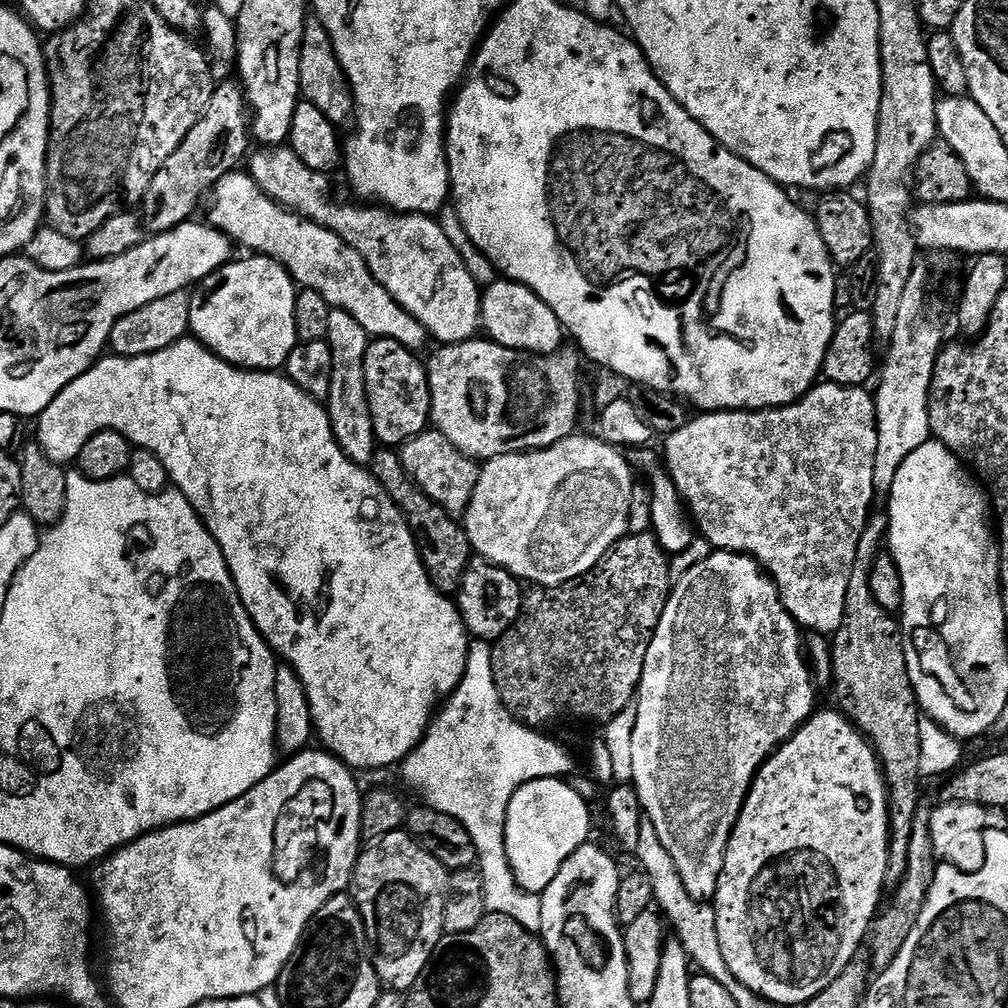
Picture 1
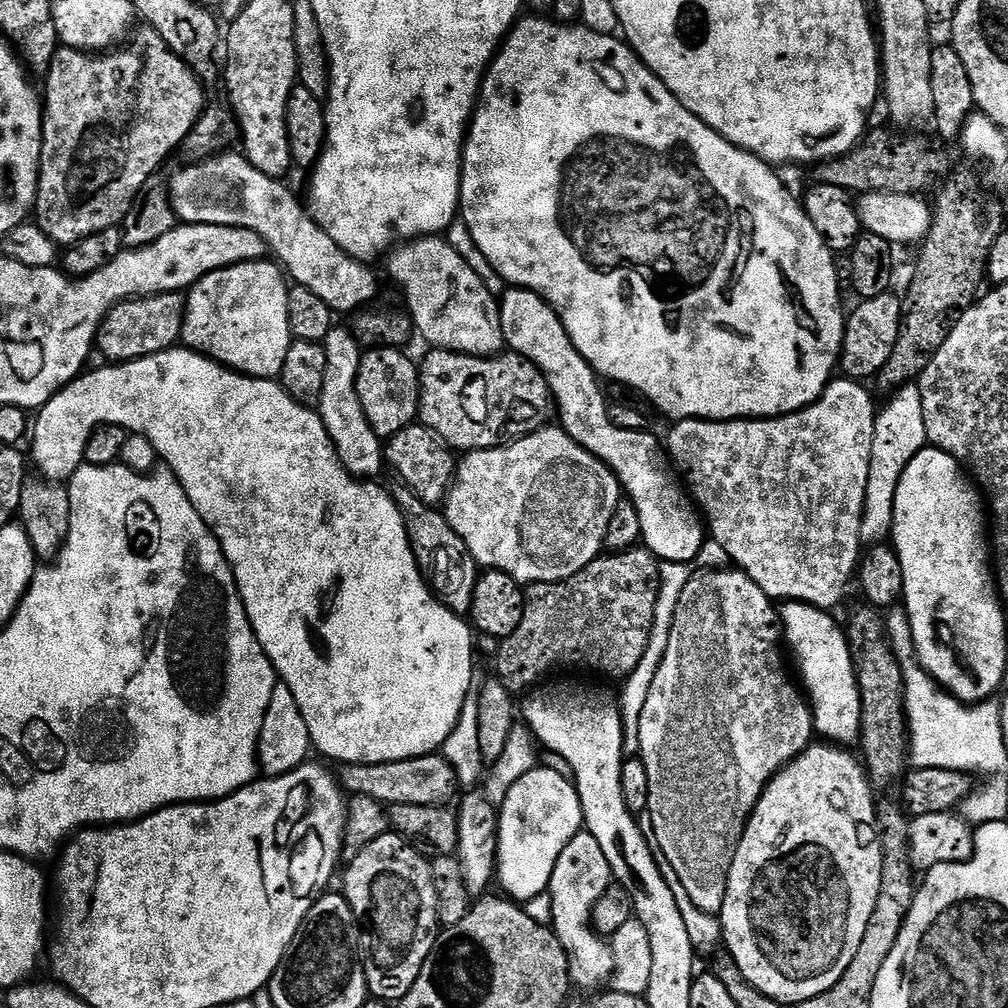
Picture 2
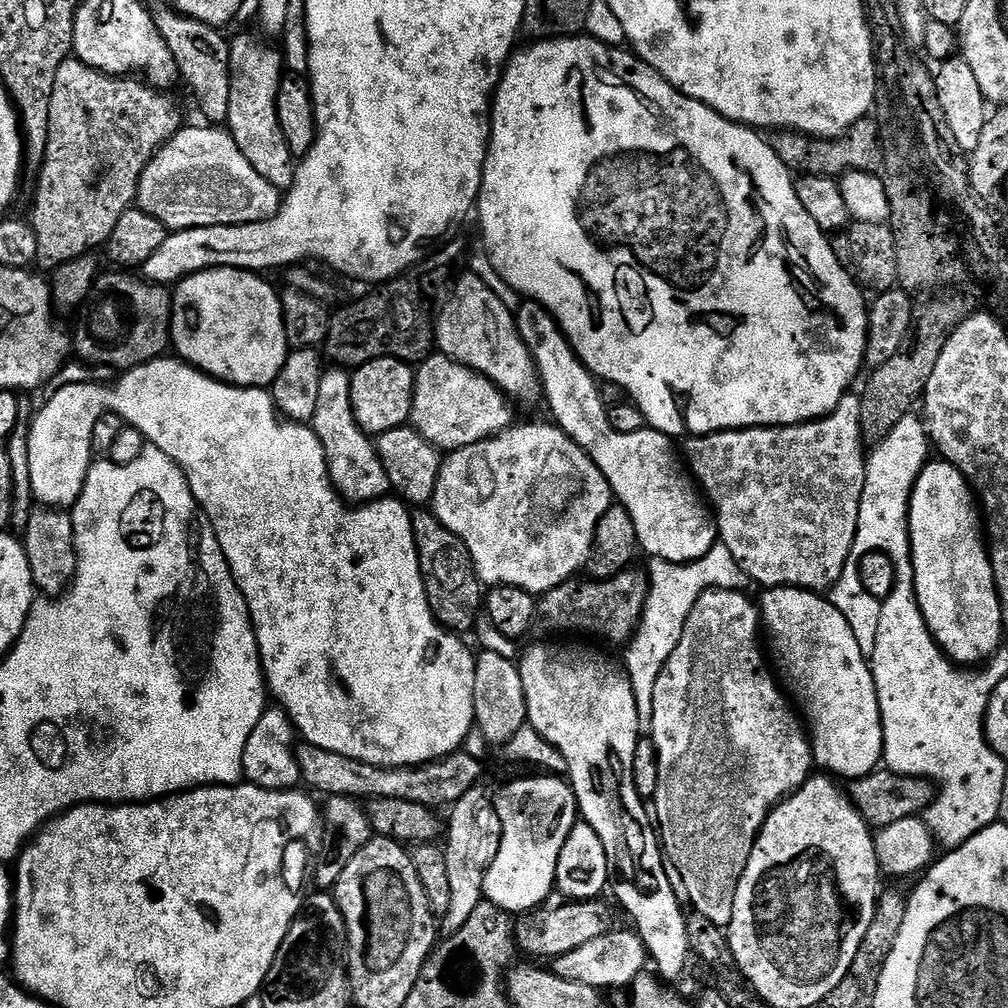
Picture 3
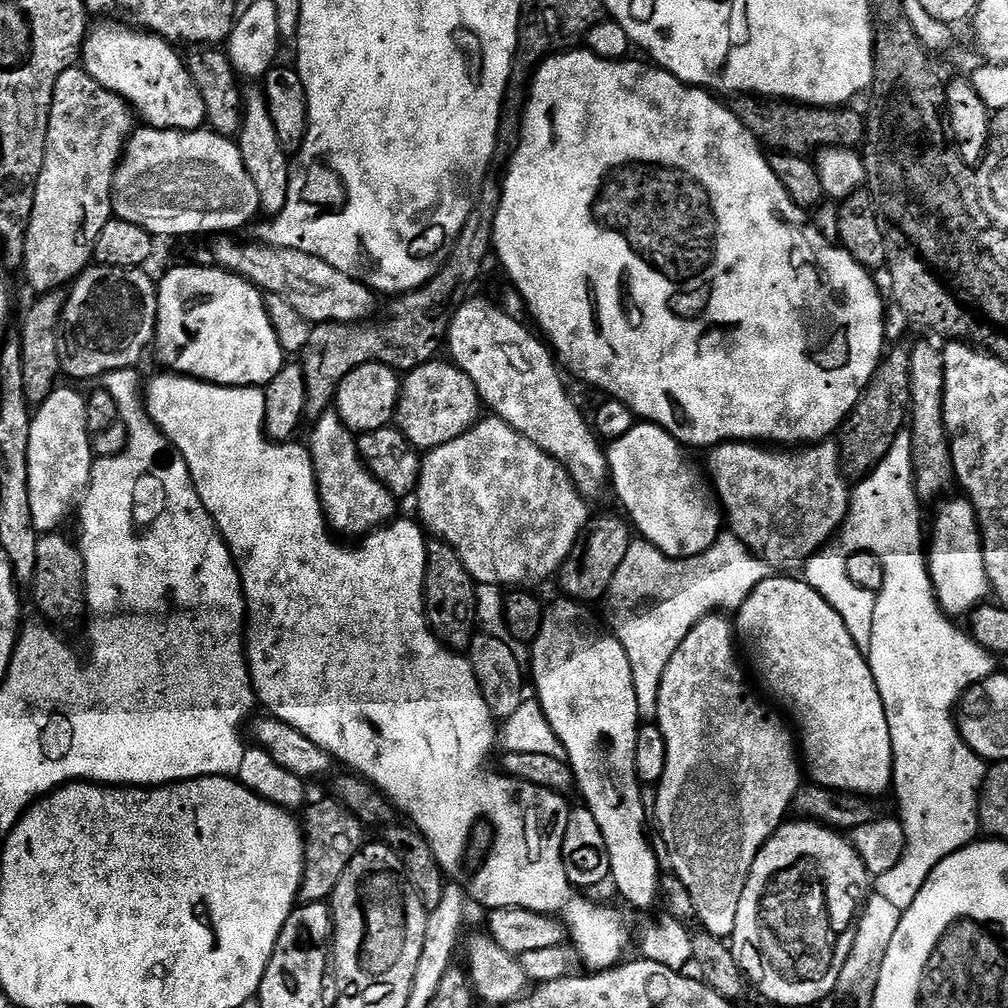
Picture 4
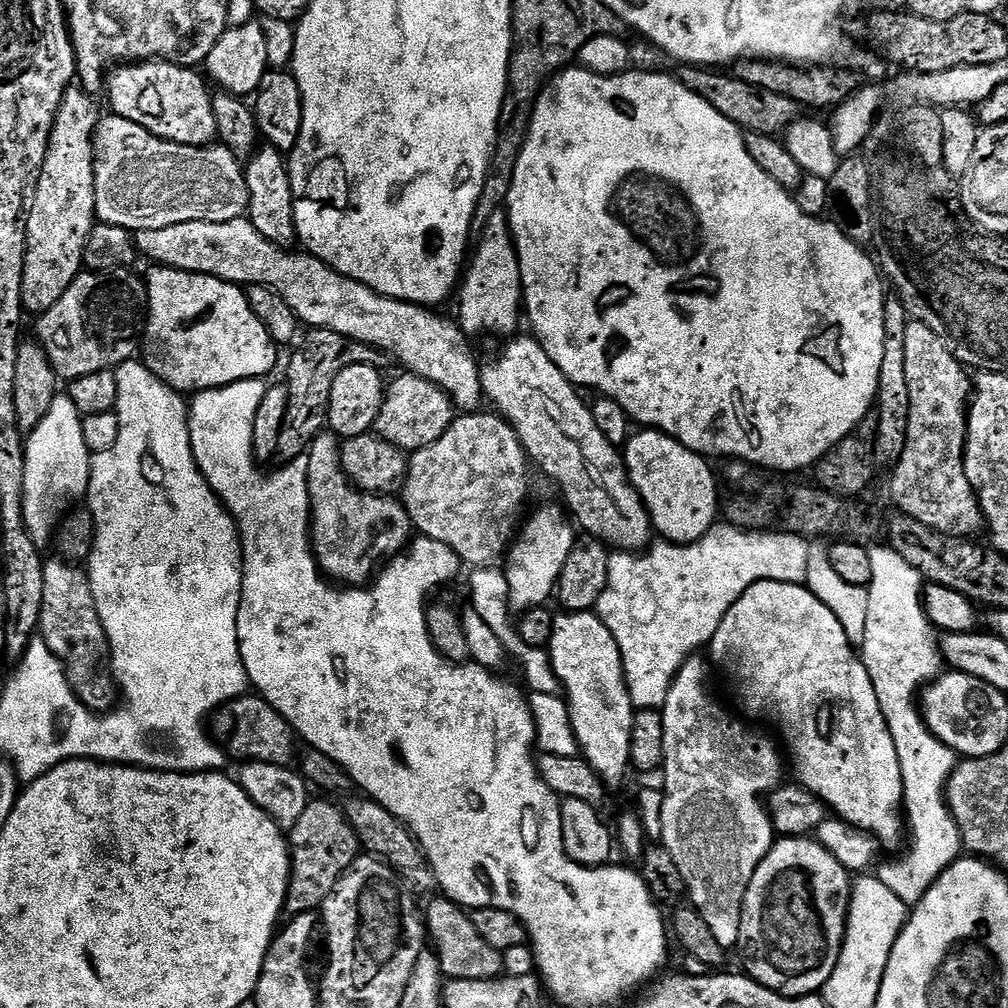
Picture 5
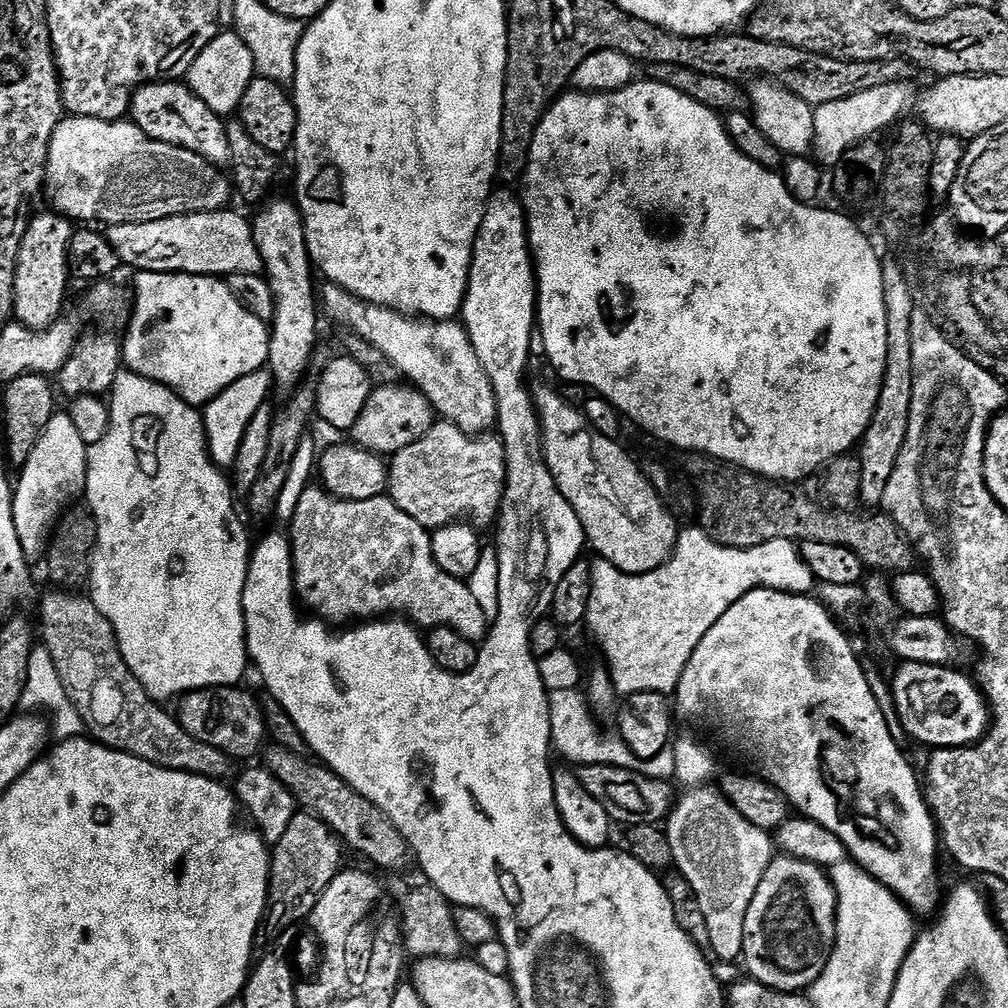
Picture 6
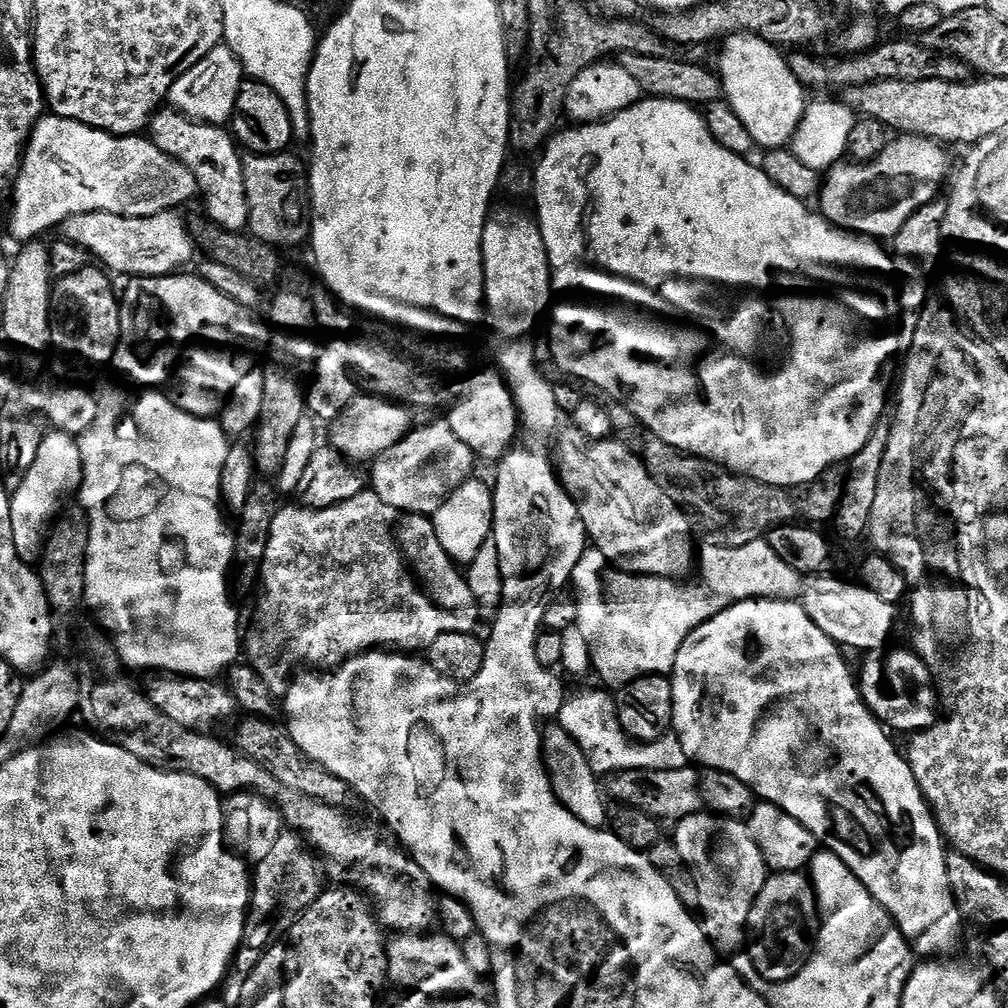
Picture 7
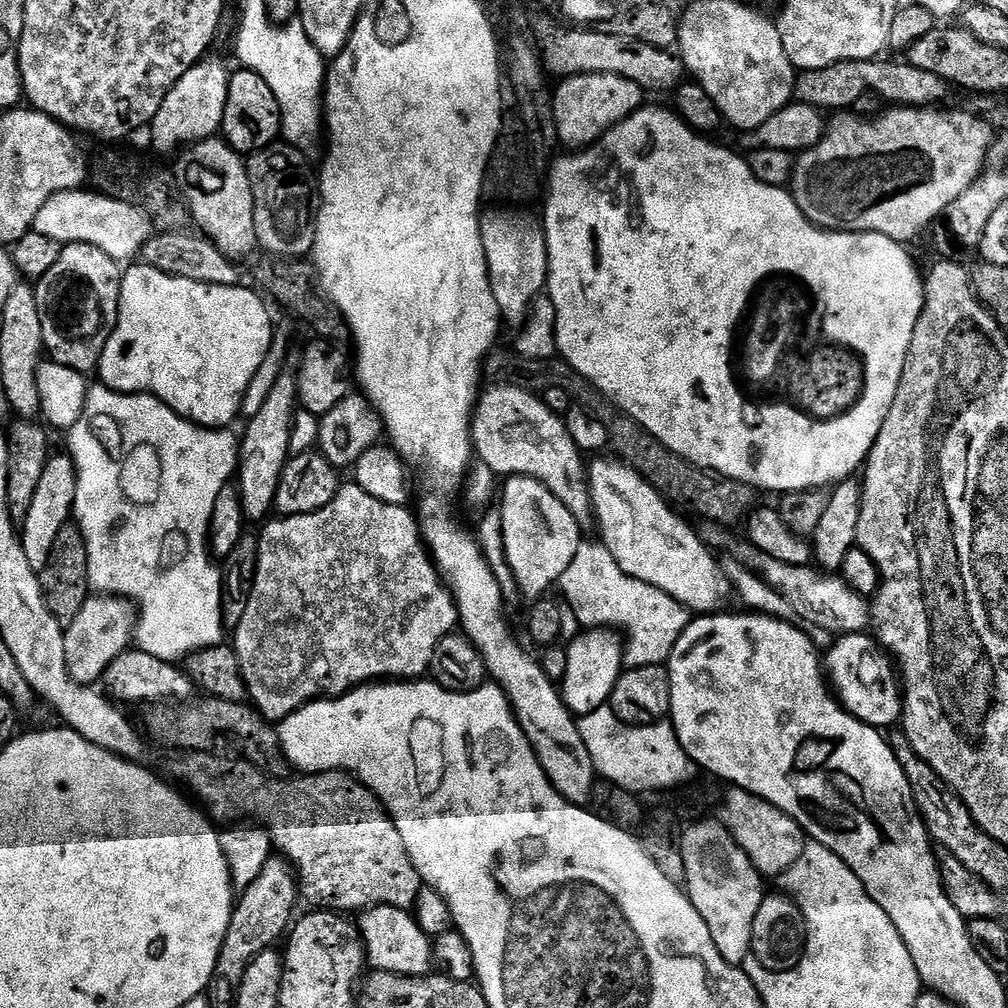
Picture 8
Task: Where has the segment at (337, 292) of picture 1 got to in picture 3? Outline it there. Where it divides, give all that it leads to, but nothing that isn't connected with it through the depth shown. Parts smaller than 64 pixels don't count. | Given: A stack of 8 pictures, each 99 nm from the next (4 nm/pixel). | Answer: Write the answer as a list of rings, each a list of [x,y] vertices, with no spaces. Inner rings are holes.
[[[216,126],[204,128],[181,127],[168,141],[152,155],[151,162],[144,167],[140,187],[136,190],[135,207],[146,214],[158,218],[165,228],[184,232],[188,228],[209,228],[223,224],[253,224],[259,220],[269,220],[280,209],[281,193],[246,158],[226,130]]]

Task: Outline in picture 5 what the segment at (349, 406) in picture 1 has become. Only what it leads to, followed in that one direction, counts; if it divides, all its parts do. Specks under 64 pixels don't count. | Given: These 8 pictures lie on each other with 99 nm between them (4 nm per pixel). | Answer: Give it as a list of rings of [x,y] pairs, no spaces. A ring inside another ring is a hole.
[[[331,431],[314,438],[308,458],[308,504],[312,507],[312,550],[320,571],[340,586],[364,586],[393,556],[407,549],[414,536],[412,519],[399,499],[388,494],[365,494],[348,481],[340,461],[341,441]]]

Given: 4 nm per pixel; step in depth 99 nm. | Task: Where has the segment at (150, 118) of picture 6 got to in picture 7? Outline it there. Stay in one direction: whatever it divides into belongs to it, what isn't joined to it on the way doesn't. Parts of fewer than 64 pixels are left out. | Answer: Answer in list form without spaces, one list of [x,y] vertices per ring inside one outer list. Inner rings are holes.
[[[171,106],[161,107],[152,115],[152,122],[146,129],[154,146],[166,154],[173,156],[175,160],[181,160],[194,174],[199,195],[204,196],[204,208],[207,219],[219,228],[225,228],[228,232],[244,232],[248,226],[248,203],[246,202],[246,186],[244,185],[244,162],[234,137],[227,127],[218,124],[205,124],[198,120],[190,120],[180,115]]]

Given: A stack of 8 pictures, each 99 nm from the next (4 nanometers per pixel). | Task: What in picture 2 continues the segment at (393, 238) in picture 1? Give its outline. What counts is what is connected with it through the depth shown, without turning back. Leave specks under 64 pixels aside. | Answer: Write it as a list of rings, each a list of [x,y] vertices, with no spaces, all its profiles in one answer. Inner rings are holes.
[[[439,235],[426,236],[419,240],[393,248],[387,253],[388,276],[404,291],[408,299],[406,311],[412,318],[418,336],[432,348],[444,348],[448,352],[461,352],[467,356],[495,356],[505,351],[504,331],[500,321],[500,305],[497,297],[492,297],[484,280],[464,261],[464,256],[456,248],[451,248]]]

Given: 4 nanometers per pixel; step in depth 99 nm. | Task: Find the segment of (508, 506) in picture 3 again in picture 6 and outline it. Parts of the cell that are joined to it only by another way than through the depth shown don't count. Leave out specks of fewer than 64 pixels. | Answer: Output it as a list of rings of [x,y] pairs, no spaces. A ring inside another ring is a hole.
[[[437,422],[414,446],[406,446],[406,450],[391,457],[388,492],[390,499],[406,510],[410,518],[429,530],[455,524],[467,517],[464,516],[467,512],[477,525],[491,525],[504,497],[507,469],[504,444],[495,435],[473,438],[456,424]]]

